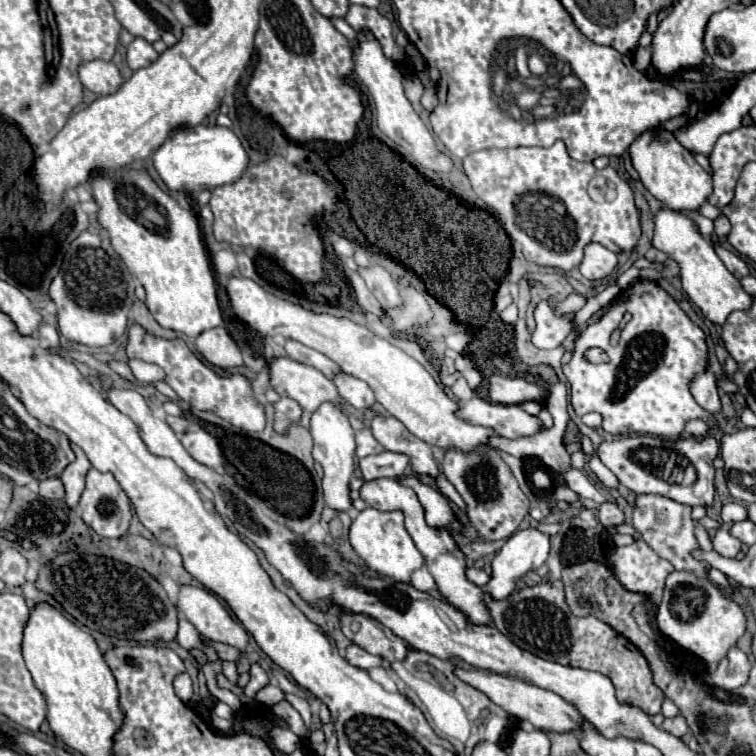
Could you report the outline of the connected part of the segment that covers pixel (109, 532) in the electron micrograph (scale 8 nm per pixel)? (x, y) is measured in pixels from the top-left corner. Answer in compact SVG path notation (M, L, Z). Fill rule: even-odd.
M89 470L87 472L87 486L79 502L81 518L85 520L87 526L91 526L99 536L103 538L121 538L125 536L129 522L131 522L131 502L129 496L123 492L119 482L111 472L99 472L99 470Z

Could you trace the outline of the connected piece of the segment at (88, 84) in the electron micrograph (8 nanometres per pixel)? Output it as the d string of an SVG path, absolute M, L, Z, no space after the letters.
M107 60L81 62L77 68L77 74L79 74L83 88L87 88L99 96L115 92L121 84L121 74L119 74L117 66Z

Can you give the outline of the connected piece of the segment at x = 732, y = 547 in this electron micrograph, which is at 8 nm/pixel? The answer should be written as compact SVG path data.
M719 528L717 534L713 536L713 550L725 558L735 558L741 552L741 546L743 546L741 540L731 536L731 532L725 528Z

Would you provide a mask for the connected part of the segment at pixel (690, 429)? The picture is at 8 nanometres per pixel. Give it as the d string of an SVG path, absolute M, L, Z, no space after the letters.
M689 420L685 424L685 434L691 434L691 436L705 436L707 434L707 424L703 420Z

